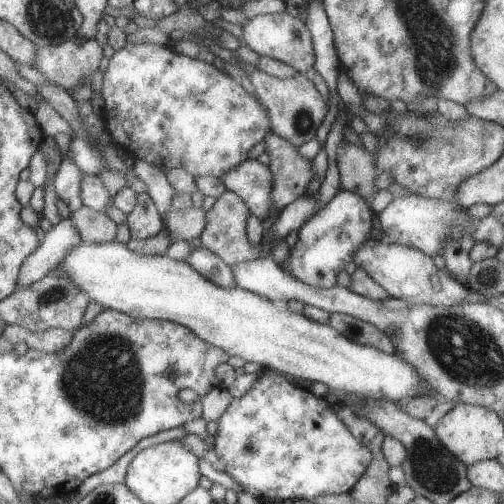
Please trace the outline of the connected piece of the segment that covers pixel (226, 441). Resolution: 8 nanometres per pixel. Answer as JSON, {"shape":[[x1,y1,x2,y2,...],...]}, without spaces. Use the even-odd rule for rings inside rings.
{"shape":[[266,369,254,386,242,396,233,398,226,412,217,420,218,432,214,436,213,457,222,458,224,470,243,490,264,501,300,500,307,501,322,494,348,494,366,472,373,454,342,422,334,407,314,396,310,389,288,382,284,376]]}

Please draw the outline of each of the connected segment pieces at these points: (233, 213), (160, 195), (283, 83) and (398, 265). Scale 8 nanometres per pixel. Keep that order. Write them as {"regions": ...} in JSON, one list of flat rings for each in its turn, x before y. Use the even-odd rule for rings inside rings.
{"regions":[[[226,191,216,199,214,206,206,211,206,225,201,234,202,245,219,256,228,266,262,259,262,242,252,246,247,236,246,218,250,216,246,203,234,191]],[[134,159,132,169,134,174,146,184,150,198,154,200,158,212,164,217,164,214,172,207,172,199,177,190,170,185,166,172,160,170,154,164,144,162,140,159]],[[250,63,241,64,241,68,244,68,245,72,250,75,249,78,257,98,260,99,263,106,266,106,272,133,281,136,297,147,316,139,316,132,328,112,328,102,321,96,322,93,316,89,314,83,308,79,305,73,283,79,266,74]],[[376,243,363,247,358,252,357,266,364,268,391,297,408,301,408,304,432,306,456,306,462,303,469,291,458,282,448,269,438,269,431,256,421,250,400,244]]]}

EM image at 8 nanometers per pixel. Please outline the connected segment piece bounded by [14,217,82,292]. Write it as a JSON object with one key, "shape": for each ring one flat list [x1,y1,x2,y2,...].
{"shape":[[70,217,50,228,42,244,39,244,38,248,22,263,14,292,34,284,37,280,42,280,48,272,56,269,58,262,62,262,62,258,66,256,66,252,78,246,81,241,81,236]]}

